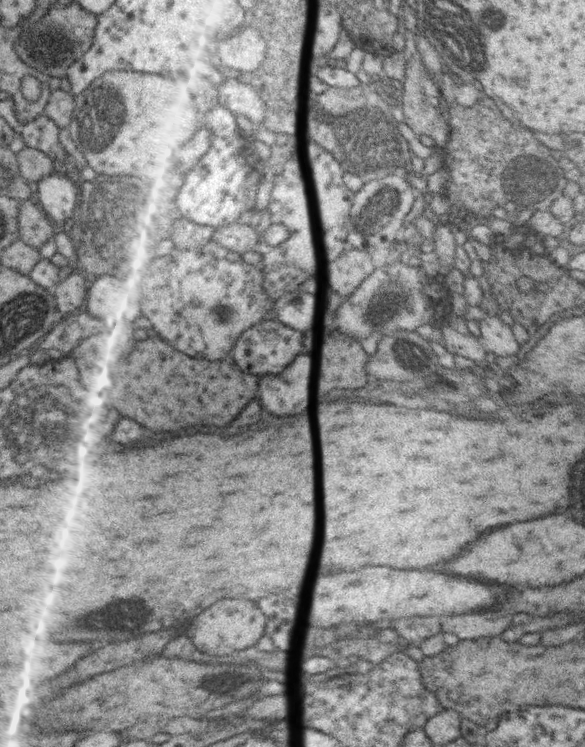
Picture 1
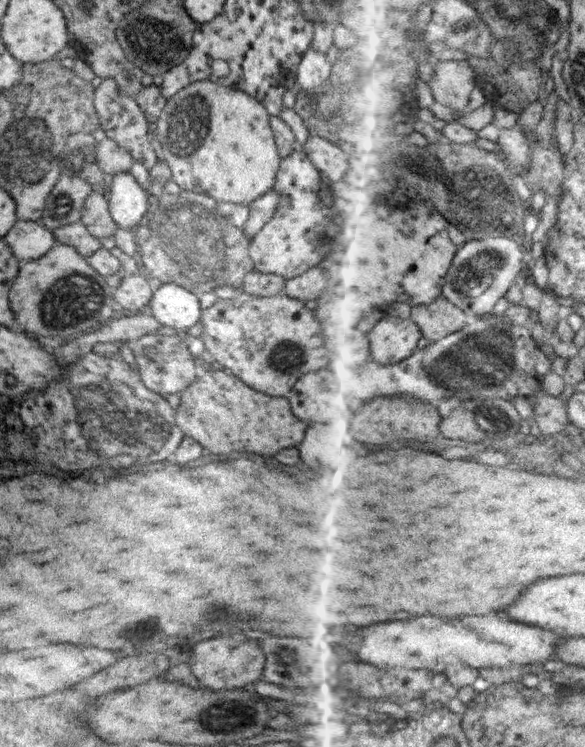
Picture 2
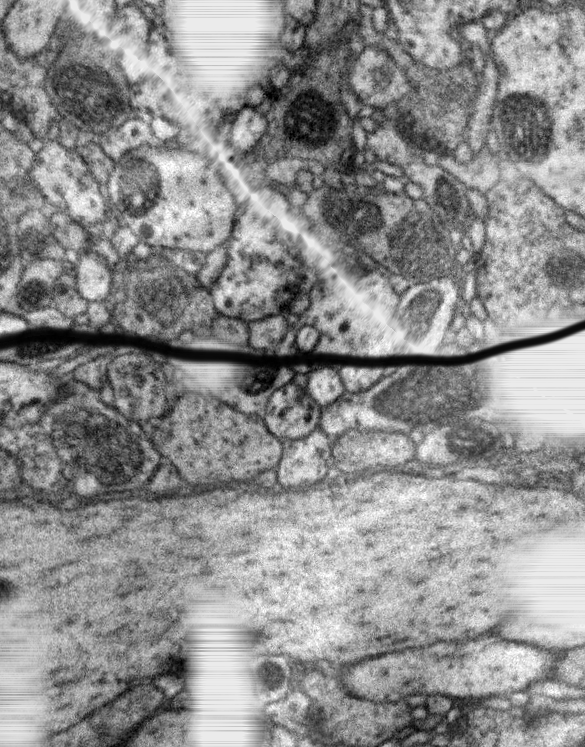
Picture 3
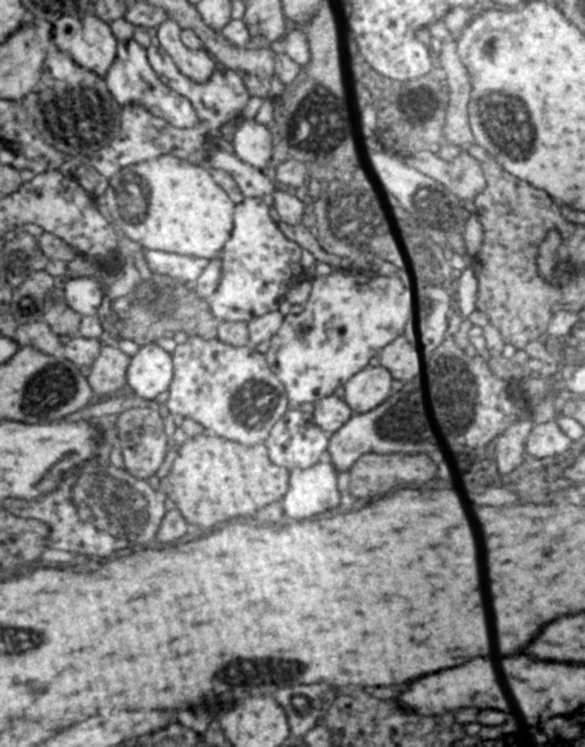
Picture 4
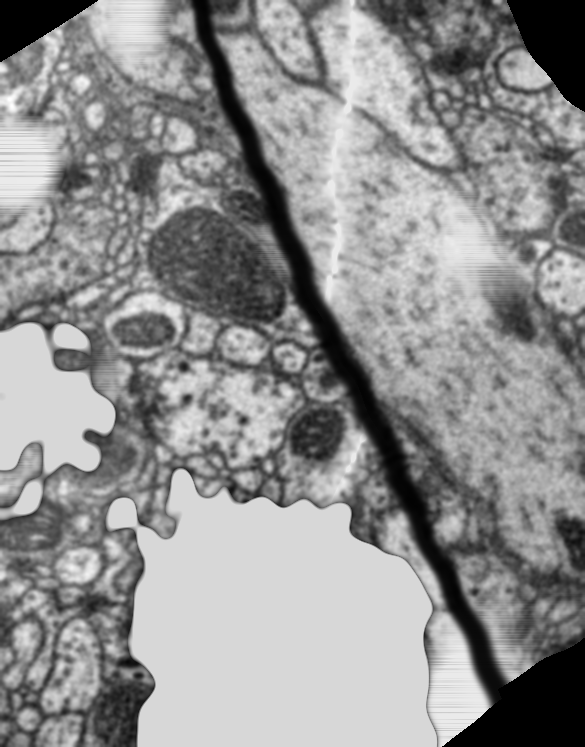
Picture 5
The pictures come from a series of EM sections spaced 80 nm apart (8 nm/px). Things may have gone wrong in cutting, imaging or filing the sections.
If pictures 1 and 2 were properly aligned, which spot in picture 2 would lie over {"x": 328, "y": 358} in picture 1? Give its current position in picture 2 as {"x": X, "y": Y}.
{"x": 400, "y": 405}

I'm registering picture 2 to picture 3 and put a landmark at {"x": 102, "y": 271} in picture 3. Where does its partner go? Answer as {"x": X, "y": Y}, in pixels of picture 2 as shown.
{"x": 134, "y": 204}

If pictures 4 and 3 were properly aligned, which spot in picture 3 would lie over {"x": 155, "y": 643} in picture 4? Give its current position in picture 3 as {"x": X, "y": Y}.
{"x": 132, "y": 603}

